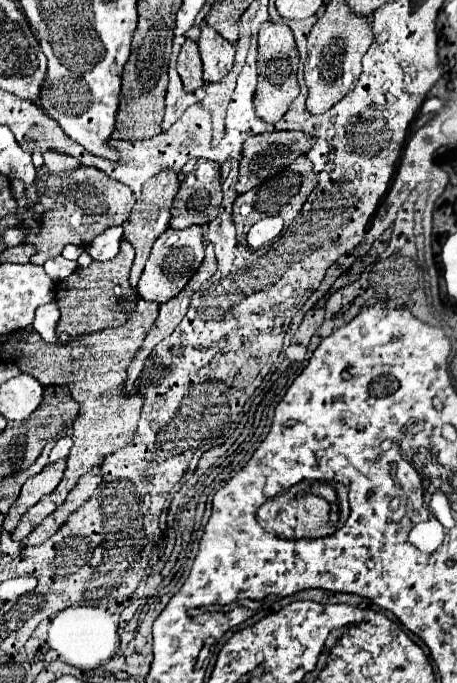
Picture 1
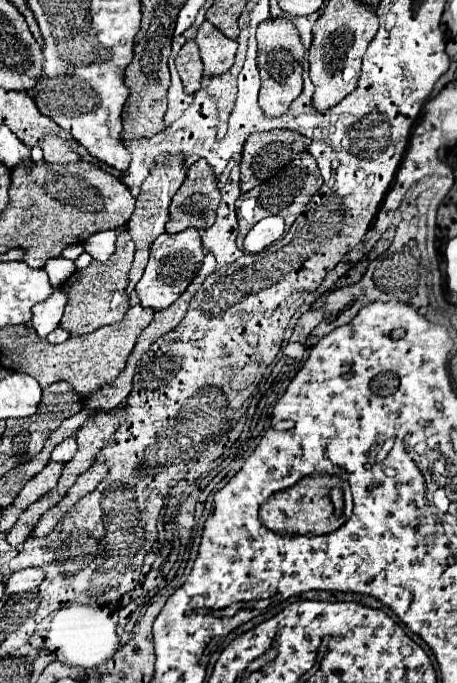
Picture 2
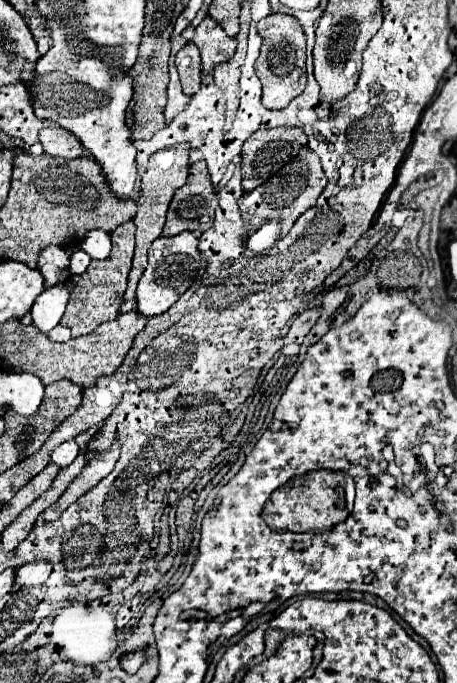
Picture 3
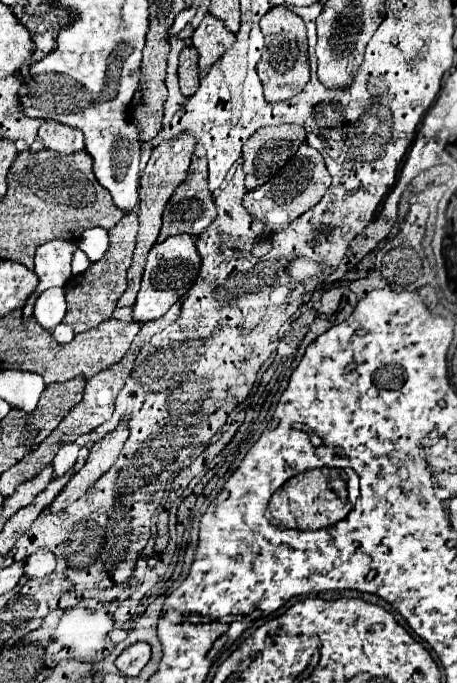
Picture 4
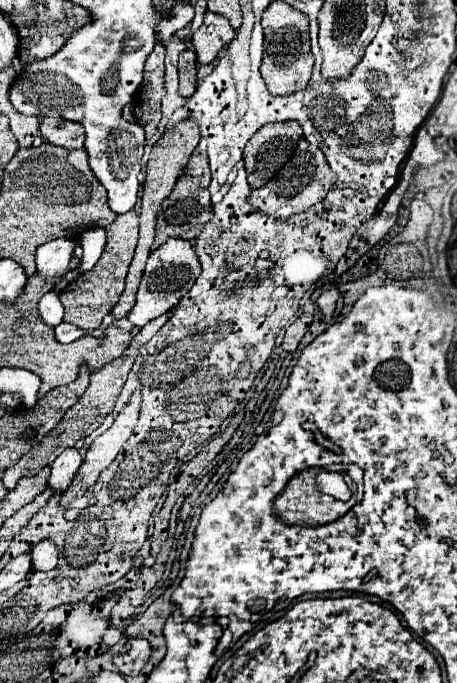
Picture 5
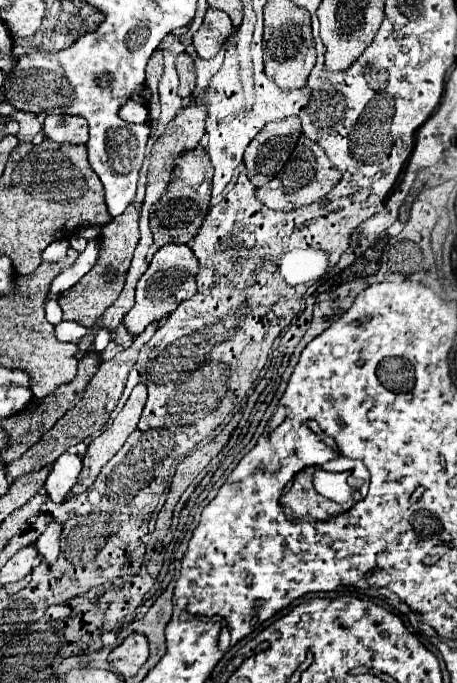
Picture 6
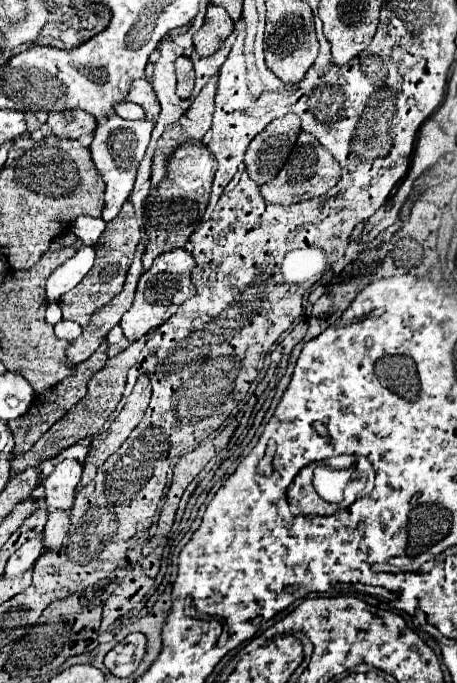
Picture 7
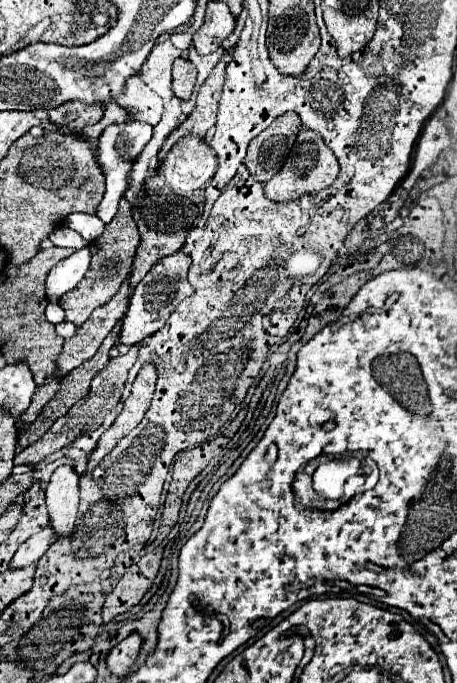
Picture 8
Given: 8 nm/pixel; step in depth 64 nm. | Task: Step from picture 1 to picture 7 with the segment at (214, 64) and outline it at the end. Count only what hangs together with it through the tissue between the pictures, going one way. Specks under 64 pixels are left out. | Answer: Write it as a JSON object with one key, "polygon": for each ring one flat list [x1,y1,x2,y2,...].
{"polygon":[[208,6,204,26,194,34,194,48,198,56,212,56,224,40,232,34,234,22,220,6]]}

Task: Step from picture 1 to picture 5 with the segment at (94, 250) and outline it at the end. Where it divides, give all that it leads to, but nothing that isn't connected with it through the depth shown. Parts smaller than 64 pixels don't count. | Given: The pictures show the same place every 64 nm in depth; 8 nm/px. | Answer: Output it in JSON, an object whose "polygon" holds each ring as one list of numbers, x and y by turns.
{"polygon":[[92,228,92,230,84,232,80,236,80,246,84,250,84,258,82,258,80,270,78,272,76,270,70,270,66,276,74,276,76,278,76,276,84,274,86,270,90,270,98,262,98,258,102,256,104,244,106,244,106,232,104,232,104,228]]}

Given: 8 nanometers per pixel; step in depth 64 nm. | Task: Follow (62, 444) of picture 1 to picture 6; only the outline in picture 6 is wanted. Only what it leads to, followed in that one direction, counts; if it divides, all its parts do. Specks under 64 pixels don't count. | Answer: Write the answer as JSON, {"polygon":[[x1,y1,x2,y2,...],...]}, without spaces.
{"polygon":[[64,452,52,466,50,476,44,484,48,498,52,498,54,502,64,502,66,494,72,490,72,486,78,480,78,474,82,470,82,460,78,454,70,454]]}

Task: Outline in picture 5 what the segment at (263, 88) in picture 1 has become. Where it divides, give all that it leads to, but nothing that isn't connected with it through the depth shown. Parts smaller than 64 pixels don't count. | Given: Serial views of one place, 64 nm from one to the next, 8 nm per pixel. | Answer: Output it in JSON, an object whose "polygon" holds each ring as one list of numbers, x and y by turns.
{"polygon":[[272,2,262,14,264,28,264,58,260,64,260,74,268,86,272,96,290,96,302,88,306,88,314,56,310,52,310,36,308,36,308,18,288,6,286,2]]}

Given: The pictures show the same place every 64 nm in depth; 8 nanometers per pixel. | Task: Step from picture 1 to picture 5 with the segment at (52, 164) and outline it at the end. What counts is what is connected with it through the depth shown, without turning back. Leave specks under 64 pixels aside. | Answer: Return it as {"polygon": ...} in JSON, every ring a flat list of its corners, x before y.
{"polygon":[[44,118,40,124,40,136,48,144,60,146,66,150,84,148,84,128,80,128,80,124,72,124,66,120]]}

